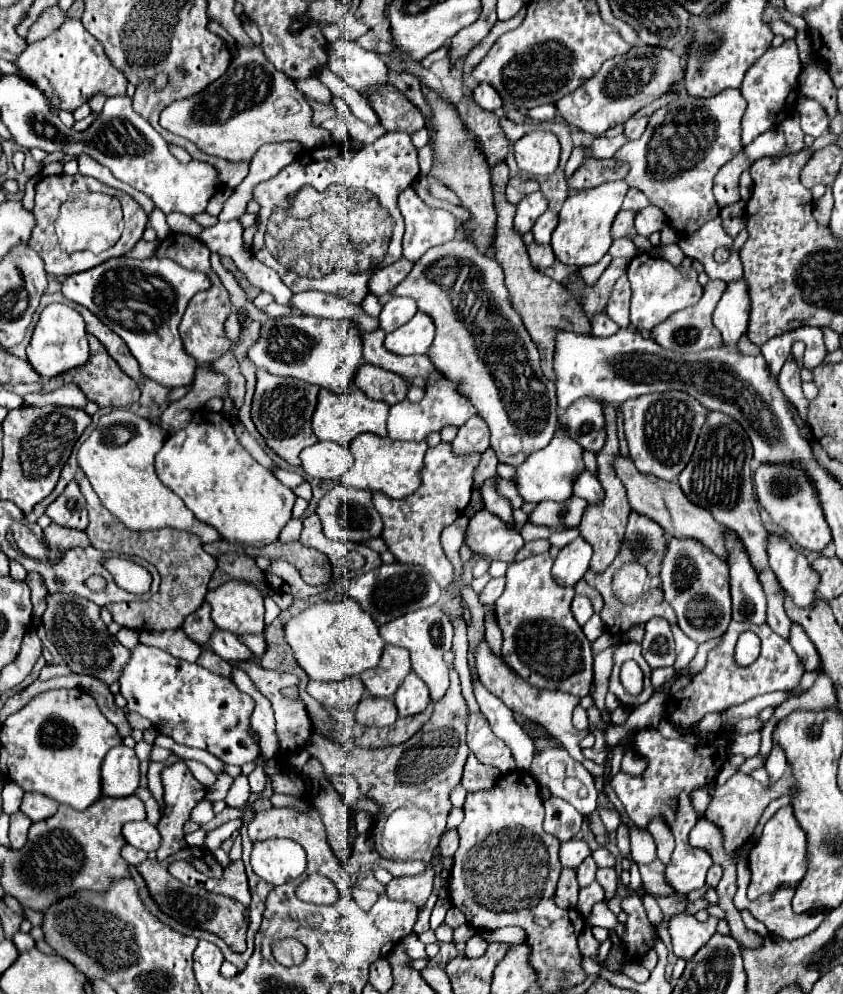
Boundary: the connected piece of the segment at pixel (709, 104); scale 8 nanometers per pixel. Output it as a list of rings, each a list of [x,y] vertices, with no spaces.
[[[726,89],[710,99],[696,99],[682,93],[666,107],[650,115],[648,127],[638,141],[628,141],[614,161],[628,163],[626,183],[642,191],[648,201],[660,207],[680,235],[696,233],[706,221],[720,215],[712,195],[712,181],[718,169],[740,149],[740,119],[746,101],[738,89]]]

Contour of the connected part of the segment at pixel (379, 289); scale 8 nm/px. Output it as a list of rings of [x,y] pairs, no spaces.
[[[398,259],[396,263],[392,263],[388,267],[376,269],[372,273],[372,277],[368,279],[368,289],[372,295],[382,297],[382,295],[390,293],[400,281],[404,281],[410,271],[412,271],[412,263],[408,259]]]

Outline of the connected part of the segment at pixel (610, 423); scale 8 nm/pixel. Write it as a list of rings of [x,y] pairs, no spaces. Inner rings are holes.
[[[600,401],[600,403],[602,403],[602,409],[604,409],[604,419],[606,419],[606,443],[604,443],[604,449],[596,455],[596,461],[598,461],[598,481],[600,481],[606,495],[604,495],[604,501],[600,505],[588,505],[586,507],[582,523],[580,523],[582,537],[594,549],[590,569],[594,569],[598,573],[604,571],[614,561],[614,557],[618,555],[618,549],[620,549],[620,543],[622,543],[622,537],[624,537],[624,529],[626,529],[626,521],[628,521],[628,515],[630,515],[630,505],[628,505],[628,499],[626,499],[626,487],[622,485],[622,481],[618,479],[618,475],[614,471],[614,459],[620,455],[618,435],[616,435],[618,433],[616,431],[616,405],[612,405],[608,401]]]

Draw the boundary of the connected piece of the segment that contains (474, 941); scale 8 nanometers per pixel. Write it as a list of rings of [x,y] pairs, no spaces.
[[[472,935],[466,943],[466,955],[470,959],[476,959],[476,957],[482,957],[486,951],[488,943],[484,939],[480,939],[480,935]]]

